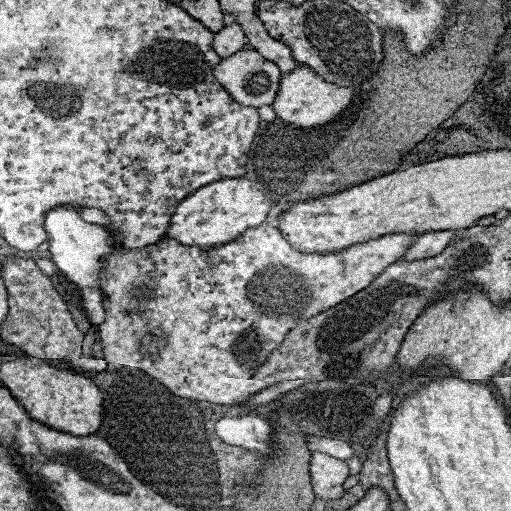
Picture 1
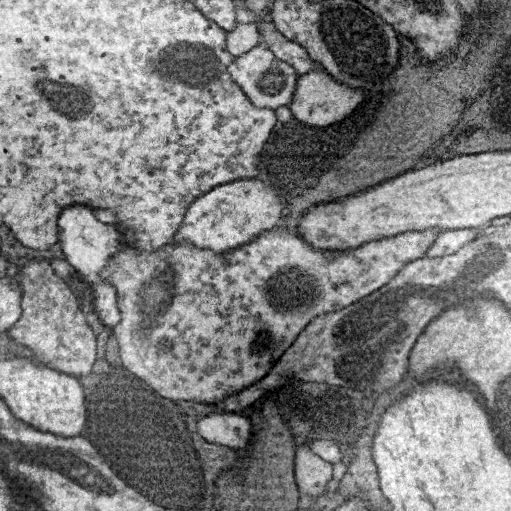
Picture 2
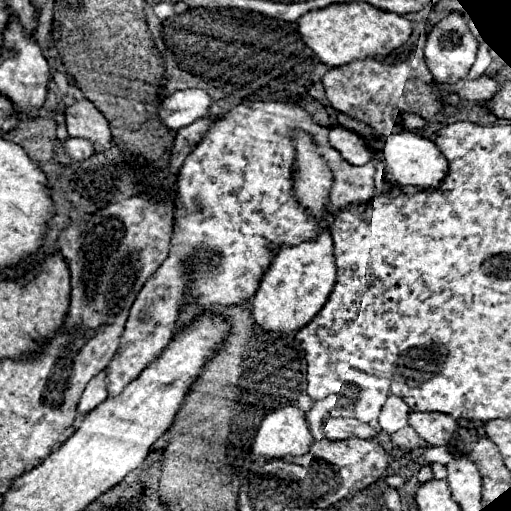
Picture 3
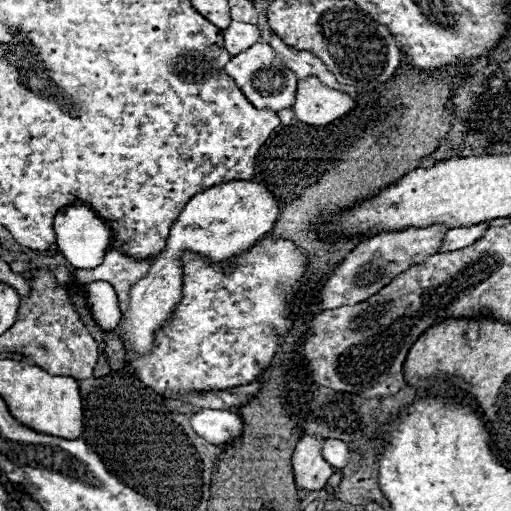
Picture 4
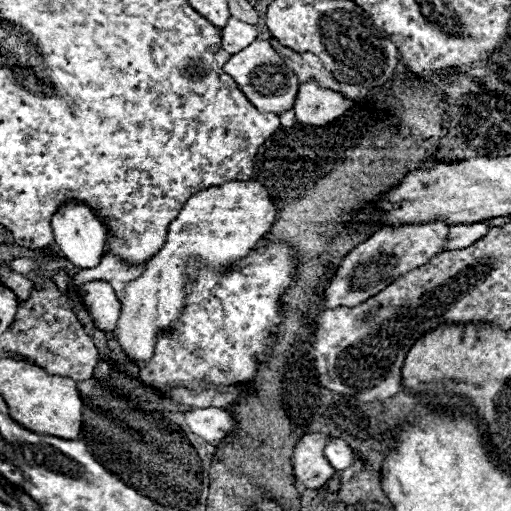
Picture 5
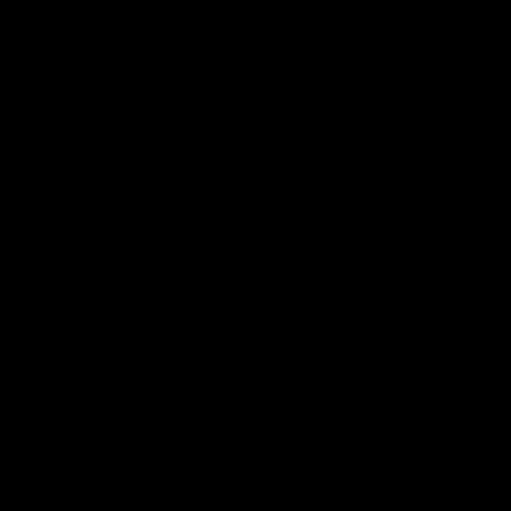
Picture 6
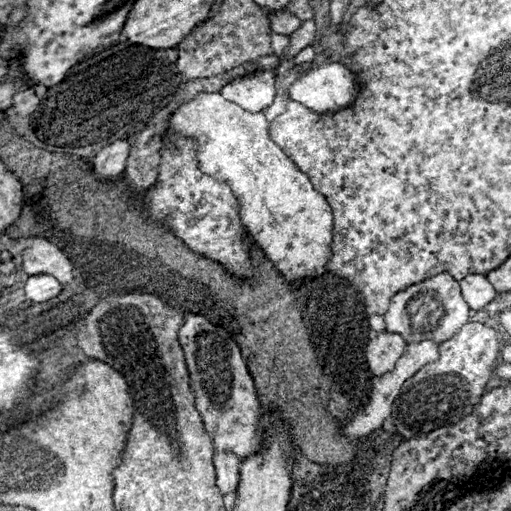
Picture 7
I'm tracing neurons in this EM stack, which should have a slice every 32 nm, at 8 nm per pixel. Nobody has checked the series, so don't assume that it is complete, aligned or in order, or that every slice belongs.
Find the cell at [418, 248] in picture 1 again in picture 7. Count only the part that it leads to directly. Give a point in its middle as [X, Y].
[226, 466]

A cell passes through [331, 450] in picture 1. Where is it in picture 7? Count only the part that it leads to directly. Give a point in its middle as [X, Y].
[40, 288]

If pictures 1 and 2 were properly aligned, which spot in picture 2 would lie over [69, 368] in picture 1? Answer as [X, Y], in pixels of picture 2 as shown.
[54, 368]

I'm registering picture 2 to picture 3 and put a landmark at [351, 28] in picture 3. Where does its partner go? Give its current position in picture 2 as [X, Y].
[38, 401]

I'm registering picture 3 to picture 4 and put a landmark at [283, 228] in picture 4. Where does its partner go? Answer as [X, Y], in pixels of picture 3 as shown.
[243, 308]

